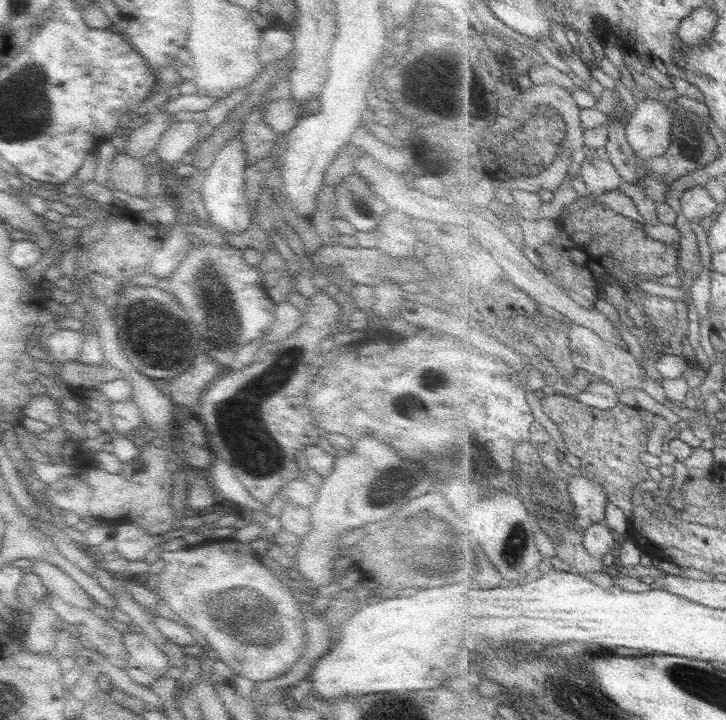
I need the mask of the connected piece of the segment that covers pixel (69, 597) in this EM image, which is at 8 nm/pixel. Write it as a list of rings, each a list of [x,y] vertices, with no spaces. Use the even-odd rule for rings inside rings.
[[[34,560],[27,571],[34,571],[38,574],[42,583],[48,588],[48,593],[56,594],[67,604],[88,611],[92,611],[95,606],[93,596],[58,566],[54,566],[46,560]]]

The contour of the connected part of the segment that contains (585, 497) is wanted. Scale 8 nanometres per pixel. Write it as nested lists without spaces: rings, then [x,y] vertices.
[[[578,472],[570,476],[569,486],[576,505],[576,527],[580,531],[586,532],[592,525],[606,520],[611,499],[602,483]]]

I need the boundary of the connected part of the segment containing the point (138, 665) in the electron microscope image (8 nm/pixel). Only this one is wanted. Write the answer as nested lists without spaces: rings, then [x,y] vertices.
[[[124,633],[124,643],[127,649],[128,664],[126,672],[130,679],[141,688],[150,686],[167,675],[170,670],[170,660],[159,647],[147,638],[144,633]]]

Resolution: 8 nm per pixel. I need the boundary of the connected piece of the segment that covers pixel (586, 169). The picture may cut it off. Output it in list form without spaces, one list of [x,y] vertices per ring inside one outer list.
[[[587,154],[580,175],[584,178],[590,195],[601,196],[606,192],[620,190],[625,182],[614,164],[602,160],[596,154]]]

